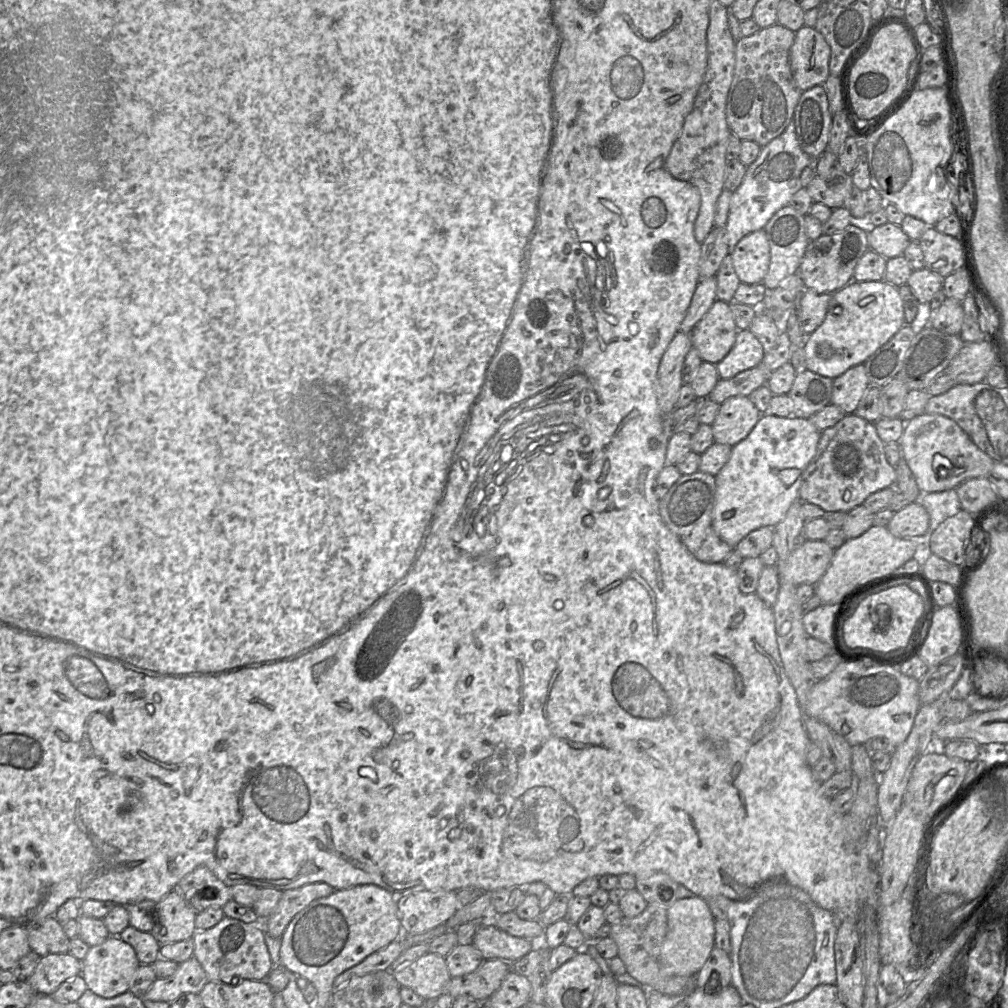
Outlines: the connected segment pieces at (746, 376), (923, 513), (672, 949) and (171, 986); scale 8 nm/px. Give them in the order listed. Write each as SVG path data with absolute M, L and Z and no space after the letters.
M762 362L744 370L732 378L720 378L708 398L721 404L734 396L749 396L752 391L765 385L772 372Z
M920 501L911 502L895 512L887 525L889 531L897 537L920 539L913 558L919 562L921 570L928 557L932 554L929 549L929 536L927 536L929 525L929 513Z
M694 895L678 898L668 909L668 931L662 944L660 964L665 974L695 977L715 946L715 918L708 902Z
M191 957L180 963L169 977L156 978L143 999L171 1003L184 994L199 994L208 981L201 964Z

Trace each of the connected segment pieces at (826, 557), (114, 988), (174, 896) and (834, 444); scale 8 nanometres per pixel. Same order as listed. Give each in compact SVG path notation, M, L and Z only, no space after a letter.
M806 540L786 561L777 562L779 582L815 585L829 567L834 552L824 540Z
M118 936L89 948L82 960L81 976L96 995L113 998L129 991L140 962L131 945Z
M171 891L157 903L155 911L155 925L150 933L160 945L189 940L196 932L196 915L197 914L187 906L184 899L178 892Z
M855 413L846 414L834 426L821 431L816 454L803 473L799 500L815 504L825 512L849 512L872 493L894 487L896 469L887 461L884 445L875 423Z

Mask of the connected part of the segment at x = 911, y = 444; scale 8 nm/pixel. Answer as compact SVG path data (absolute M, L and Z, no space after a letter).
M923 413L906 422L899 444L902 455L914 474L917 485L922 493L955 489L961 482L967 479L986 477L995 462L976 446L954 420L940 414Z

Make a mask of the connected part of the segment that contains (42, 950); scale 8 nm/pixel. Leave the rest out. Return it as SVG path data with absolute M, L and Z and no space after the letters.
M54 916L19 927L25 927L31 951L40 957L68 953L70 939Z

